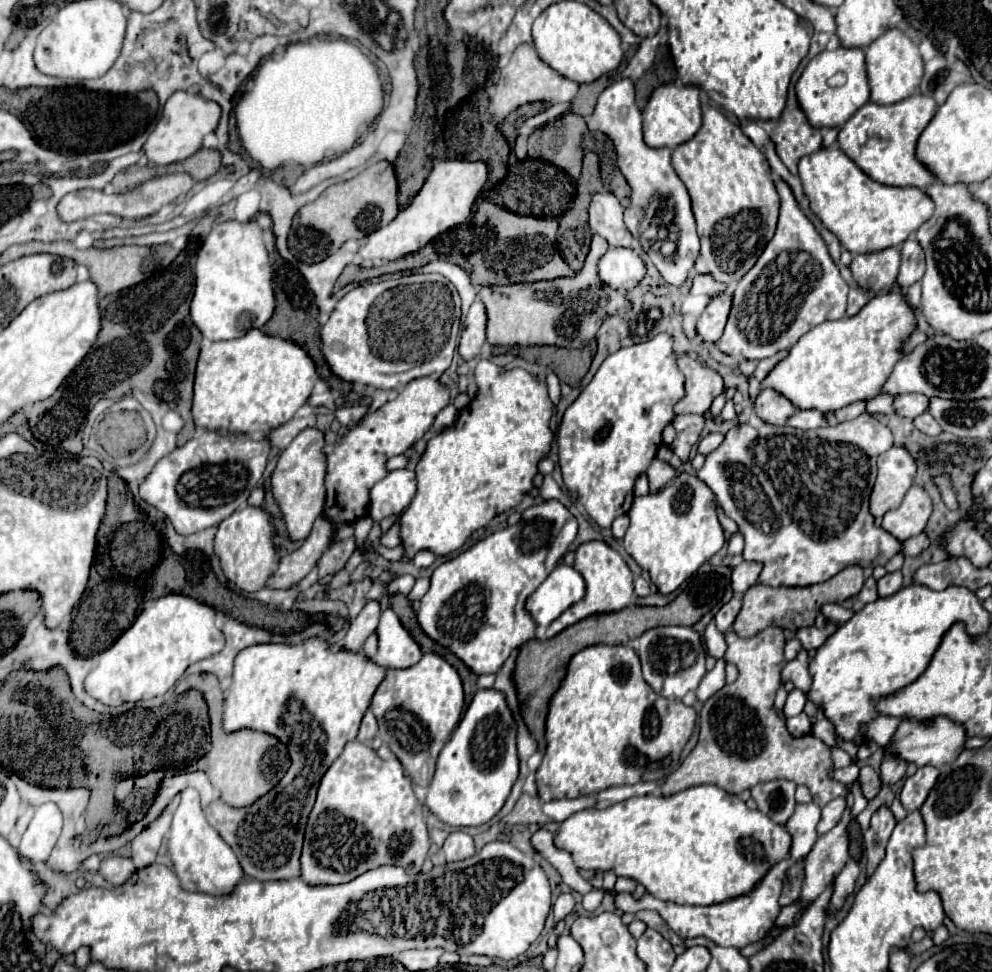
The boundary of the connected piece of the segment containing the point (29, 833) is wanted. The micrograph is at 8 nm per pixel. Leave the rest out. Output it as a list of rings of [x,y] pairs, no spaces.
[[[53,802],[41,804],[21,838],[19,854],[31,862],[45,862],[61,834],[61,824],[59,806]]]

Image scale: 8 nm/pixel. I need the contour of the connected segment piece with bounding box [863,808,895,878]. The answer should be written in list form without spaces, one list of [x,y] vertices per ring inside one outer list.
[[[879,808],[873,814],[871,826],[863,836],[865,838],[865,848],[867,848],[867,878],[881,864],[893,828],[895,828],[895,818],[893,818],[891,810],[889,808]]]

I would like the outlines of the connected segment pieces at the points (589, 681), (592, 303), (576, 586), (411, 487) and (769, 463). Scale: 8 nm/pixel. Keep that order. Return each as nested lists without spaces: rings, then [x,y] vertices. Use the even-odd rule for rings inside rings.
[[[595,644],[577,652],[567,668],[567,676],[559,690],[551,698],[547,716],[547,752],[537,768],[535,780],[539,798],[543,802],[561,798],[581,798],[611,786],[637,784],[647,780],[665,780],[679,768],[679,756],[689,742],[697,714],[683,702],[667,702],[667,706],[655,706],[659,694],[645,682],[641,674],[639,656],[631,646],[607,646]]]
[[[593,236],[585,266],[573,278],[555,278],[533,284],[513,286],[483,286],[481,300],[487,306],[487,340],[493,346],[535,346],[551,344],[563,348],[583,348],[595,338],[601,322],[607,316],[631,310],[631,302],[619,290],[601,282],[597,264],[607,252],[607,240]],[[507,288],[507,290],[505,290]]]
[[[559,564],[545,582],[529,596],[527,610],[539,626],[549,626],[569,606],[577,604],[585,596],[583,576],[567,564]]]
[[[403,468],[389,472],[369,492],[369,514],[375,522],[401,514],[417,492],[415,472]]]
[[[861,414],[853,420],[841,422],[837,426],[823,426],[823,428],[815,428],[815,430],[799,430],[799,428],[791,428],[791,426],[773,426],[773,424],[763,424],[761,428],[753,428],[749,424],[739,424],[735,428],[731,428],[725,434],[723,444],[707,456],[703,468],[699,470],[697,476],[713,490],[713,494],[715,494],[717,502],[721,504],[721,508],[725,510],[725,514],[737,522],[739,532],[745,538],[743,558],[763,564],[763,572],[759,576],[761,584],[767,584],[767,586],[811,586],[811,584],[819,584],[819,582],[833,578],[837,572],[841,572],[843,568],[847,568],[851,564],[859,564],[861,568],[879,566],[879,564],[885,566],[895,554],[901,552],[903,542],[897,540],[895,536],[891,536],[889,532],[885,532],[883,528],[877,528],[875,518],[869,512],[869,496],[871,496],[871,488],[873,488],[875,476],[877,476],[875,462],[877,462],[877,456],[883,454],[891,446],[893,446],[891,430],[885,424],[881,424],[879,420],[875,420],[871,414]]]

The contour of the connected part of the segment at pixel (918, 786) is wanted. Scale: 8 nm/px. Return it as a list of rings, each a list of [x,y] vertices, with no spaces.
[[[921,766],[913,776],[909,776],[899,794],[903,808],[915,812],[927,798],[927,792],[933,788],[937,776],[939,776],[939,768],[935,766]]]

